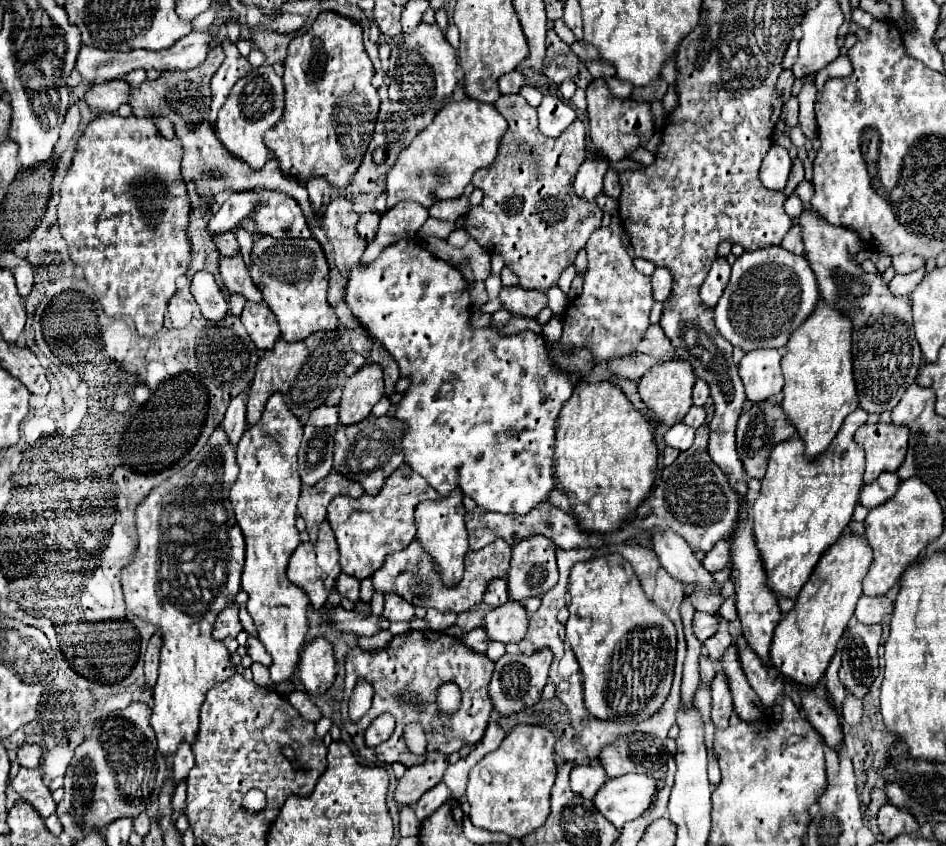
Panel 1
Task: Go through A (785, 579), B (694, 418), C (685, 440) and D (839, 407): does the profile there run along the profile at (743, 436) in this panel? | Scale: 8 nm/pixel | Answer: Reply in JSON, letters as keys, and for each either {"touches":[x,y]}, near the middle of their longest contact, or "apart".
{"A":{"touches":[770,454]},"B":"apart","C":"apart","D":{"touches":[788,420]}}

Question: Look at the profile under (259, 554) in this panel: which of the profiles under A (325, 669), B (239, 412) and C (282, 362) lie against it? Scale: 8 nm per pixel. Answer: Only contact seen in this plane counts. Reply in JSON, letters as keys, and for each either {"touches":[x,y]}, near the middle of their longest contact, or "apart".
{"A":{"touches":[299,657]},"B":{"touches":[242,434]},"C":{"touches":[286,405]}}

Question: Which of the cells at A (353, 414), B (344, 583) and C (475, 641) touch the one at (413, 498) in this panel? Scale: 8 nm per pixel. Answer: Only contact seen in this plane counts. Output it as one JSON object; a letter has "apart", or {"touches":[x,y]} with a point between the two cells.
{"A":"apart","B":{"touches":[351,575]},"C":"apart"}

